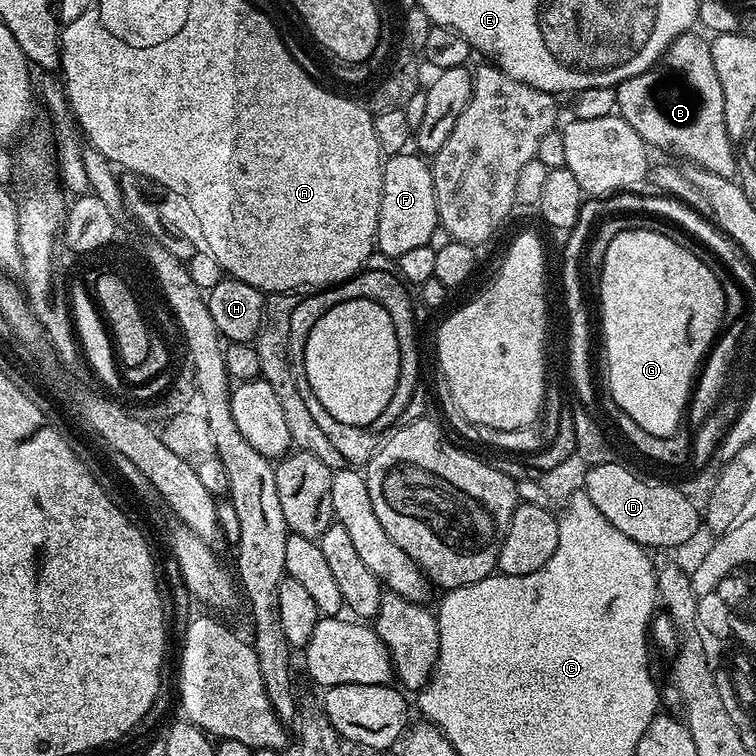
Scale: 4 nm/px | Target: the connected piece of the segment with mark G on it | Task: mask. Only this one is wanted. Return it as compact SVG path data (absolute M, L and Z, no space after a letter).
M626 230L606 246L604 261L600 267L600 324L604 327L604 356L608 359L608 392L617 404L620 412L625 412L641 427L642 432L676 432L682 428L680 419L685 419L686 409L690 404L690 393L698 376L702 361L708 356L724 319L724 295L718 278L705 263L700 262L691 247L678 246L673 238L658 234L654 230Z

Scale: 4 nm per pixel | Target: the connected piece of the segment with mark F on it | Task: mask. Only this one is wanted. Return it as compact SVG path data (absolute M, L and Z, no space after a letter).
M401 154L387 157L382 170L382 198L378 214L376 248L383 256L401 256L406 250L414 250L419 244L428 243L428 236L438 227L434 178L430 164L423 155Z

